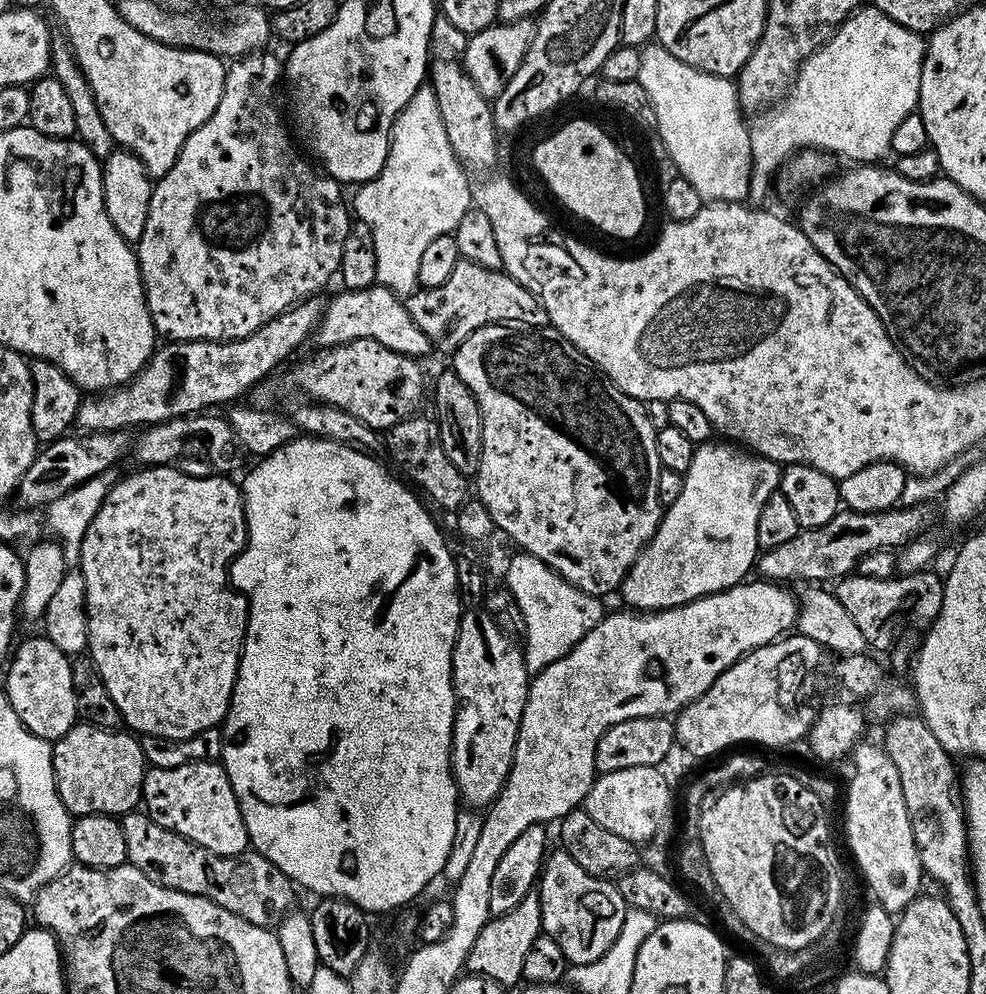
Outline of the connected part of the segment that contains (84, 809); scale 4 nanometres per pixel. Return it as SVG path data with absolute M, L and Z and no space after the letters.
M80 722L70 730L70 734L55 741L52 761L60 797L73 817L123 818L141 807L146 761L143 743L135 735Z

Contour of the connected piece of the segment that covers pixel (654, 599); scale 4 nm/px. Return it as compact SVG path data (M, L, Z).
M705 442L693 451L692 464L683 473L684 485L674 503L667 505L664 519L650 544L632 565L624 578L624 600L636 610L663 610L689 604L702 596L735 588L758 560L761 551L760 515L770 499L768 487L773 487L782 475L781 465L758 456L732 442Z

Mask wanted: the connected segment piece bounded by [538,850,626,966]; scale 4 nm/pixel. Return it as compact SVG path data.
M567 850L559 851L553 851L547 857L538 881L543 935L556 943L565 961L573 960L571 963L579 966L589 959L588 951L591 950L600 927L607 920L614 919L616 912L623 913L626 905L611 879L592 876L582 870L578 862L574 862Z

